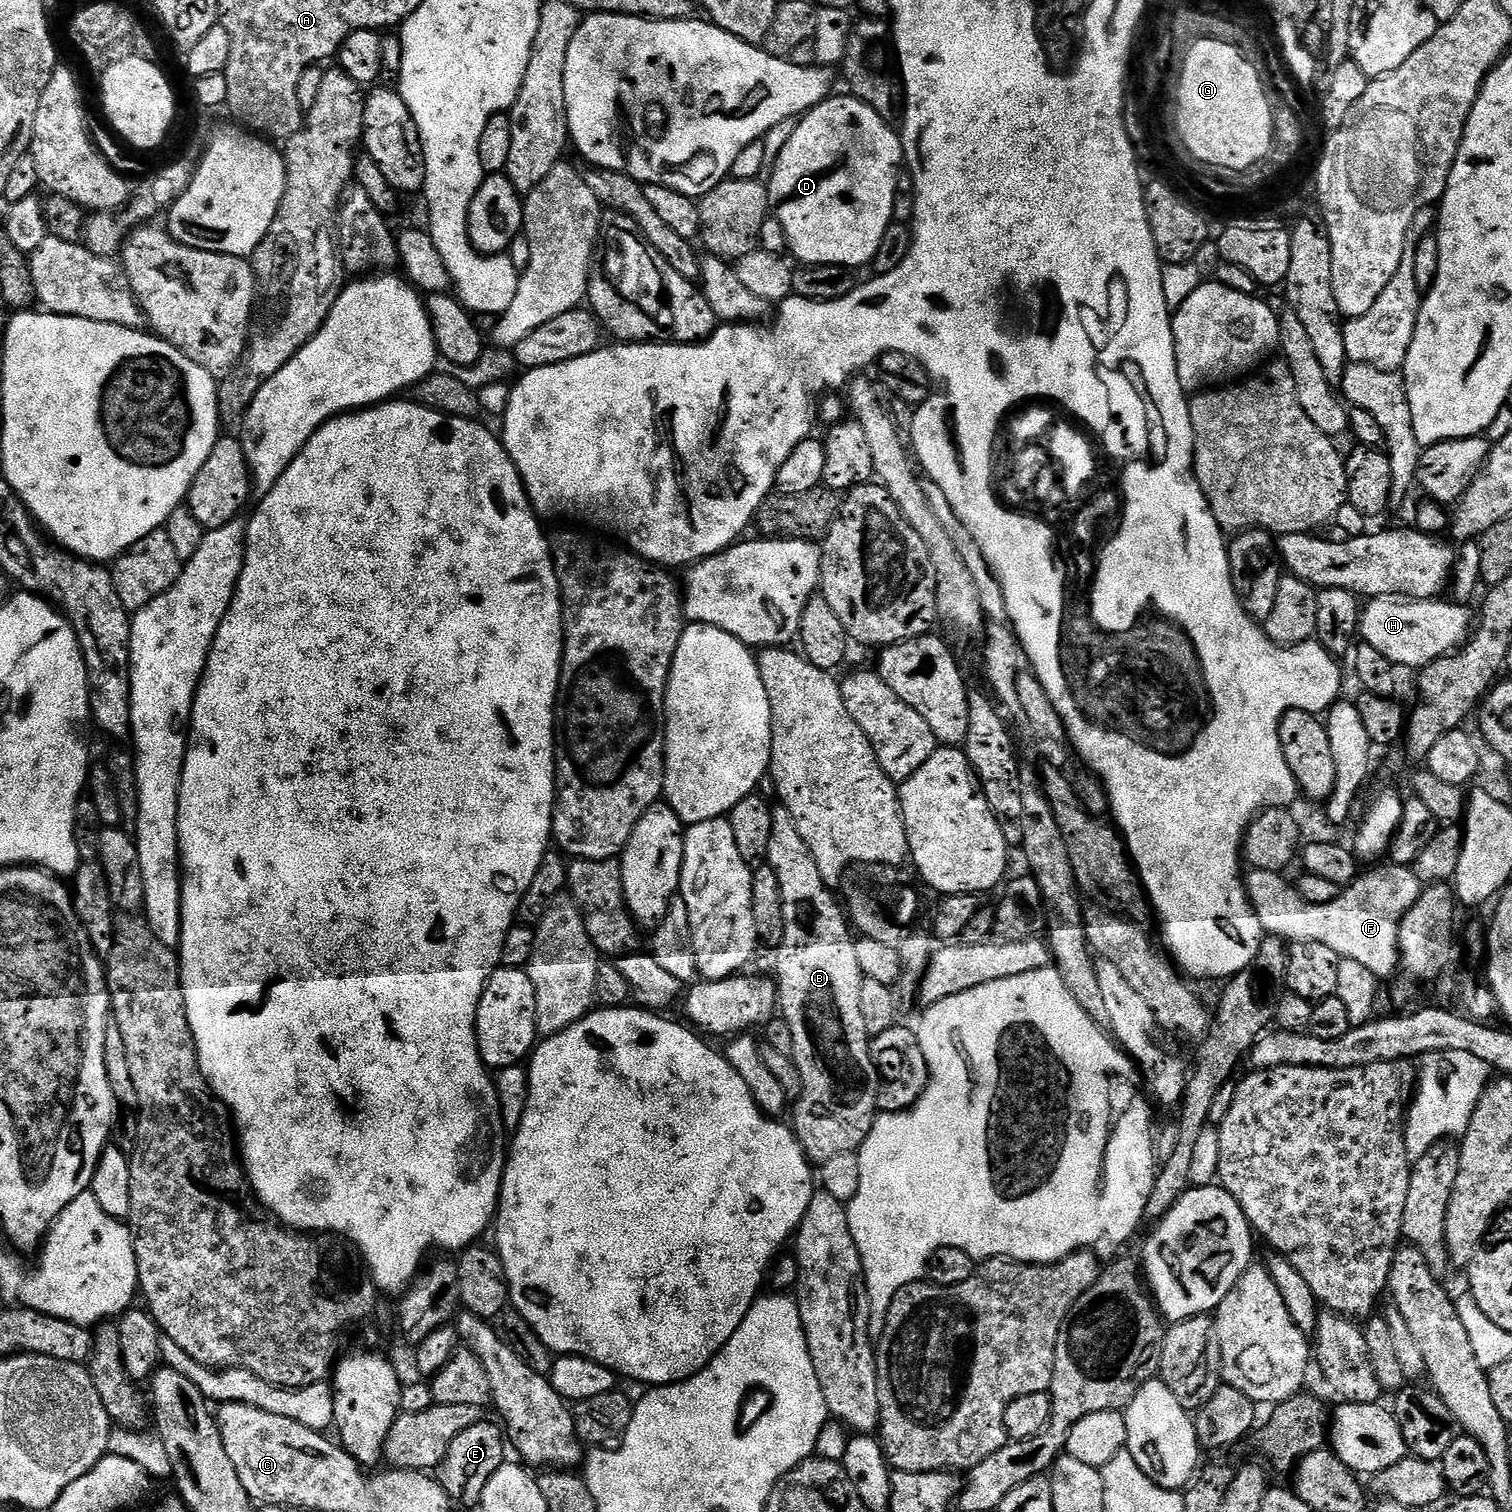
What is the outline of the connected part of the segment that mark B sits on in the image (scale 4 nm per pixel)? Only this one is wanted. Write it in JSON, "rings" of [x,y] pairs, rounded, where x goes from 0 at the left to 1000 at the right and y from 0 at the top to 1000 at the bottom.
{"rings":[[[513,533],[511,534],[511,540],[512,541],[512,546],[509,549],[509,562],[508,563],[507,571],[511,573],[512,578],[515,578],[515,586],[517,589],[517,610],[519,610],[517,623],[513,625],[512,627],[512,630],[513,630],[512,647],[515,651],[515,664],[517,667],[517,674],[522,679],[522,684],[525,684],[525,694],[523,699],[526,701],[527,705],[529,706],[529,710],[530,710],[530,724],[528,728],[526,728],[522,743],[535,768],[538,771],[542,771],[549,769],[549,766],[553,765],[554,763],[566,762],[570,759],[571,754],[575,750],[577,743],[581,737],[579,729],[581,729],[581,721],[582,720],[582,711],[579,707],[579,701],[577,698],[577,689],[573,681],[573,673],[570,673],[570,649],[573,646],[570,644],[570,639],[567,639],[566,622],[565,621],[564,614],[560,608],[559,601],[557,600],[556,595],[555,598],[550,593],[552,593],[551,588],[548,587],[548,584],[544,581],[544,578],[541,578],[541,570],[538,570],[533,557],[530,557],[530,552],[528,552],[528,546],[525,544],[524,539],[519,534]]]}

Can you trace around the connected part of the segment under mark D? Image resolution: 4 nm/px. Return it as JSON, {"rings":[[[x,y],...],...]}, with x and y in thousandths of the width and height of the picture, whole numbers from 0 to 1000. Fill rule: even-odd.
{"rings":[[[563,62],[558,63],[548,63],[547,66],[543,69],[539,69],[536,73],[528,77],[525,89],[522,89],[522,94],[517,97],[517,102],[515,102],[512,112],[507,117],[508,131],[512,136],[512,143],[517,147],[517,152],[520,152],[521,158],[521,166],[524,167],[529,171],[530,175],[533,175],[554,175],[560,176],[564,179],[569,179],[569,177],[576,175],[577,171],[581,168],[581,163],[583,163],[583,155],[591,147],[591,136],[593,131],[596,126],[595,124],[595,111],[599,110],[598,107],[598,94],[595,87],[590,85],[591,83],[585,79],[573,67],[566,65]]]}

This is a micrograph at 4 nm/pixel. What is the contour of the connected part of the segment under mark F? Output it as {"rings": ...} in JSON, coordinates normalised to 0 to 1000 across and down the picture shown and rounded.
{"rings":[[[915,571],[908,573],[908,577],[903,576],[897,579],[897,581],[887,589],[886,593],[882,594],[882,597],[876,598],[864,598],[860,593],[859,589],[849,582],[850,580],[847,577],[828,575],[824,579],[827,597],[831,601],[831,606],[836,613],[837,617],[845,619],[850,623],[875,623],[887,634],[896,634],[901,637],[911,647],[921,646],[926,640],[926,608],[929,606],[930,602],[933,602],[933,599],[935,599],[935,597],[938,597],[940,583],[933,573]]]}

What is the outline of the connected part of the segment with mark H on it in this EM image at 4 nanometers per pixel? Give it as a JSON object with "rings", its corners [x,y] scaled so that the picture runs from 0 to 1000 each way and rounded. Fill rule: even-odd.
{"rings":[[[925,393],[907,395],[901,400],[899,406],[898,418],[901,425],[914,430],[914,433],[917,433],[917,435],[919,435],[919,438],[927,442],[938,443],[964,431],[974,417],[975,405],[968,399],[957,399],[952,396],[934,397]]]}

